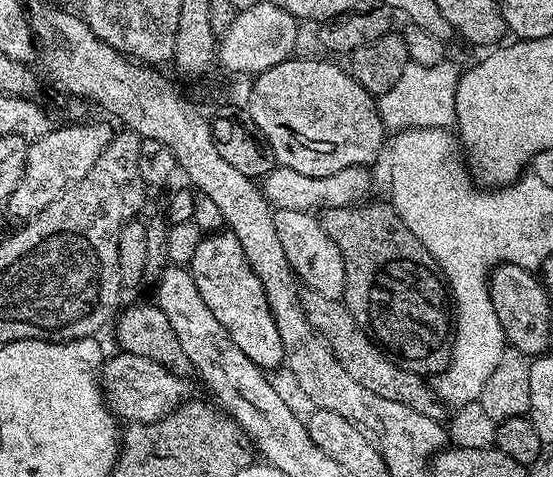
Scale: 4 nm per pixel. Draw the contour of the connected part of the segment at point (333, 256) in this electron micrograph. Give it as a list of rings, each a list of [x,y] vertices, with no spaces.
[[[300,209],[275,210],[276,234],[280,237],[280,245],[284,245],[284,253],[288,257],[288,265],[295,276],[307,288],[323,294],[328,299],[341,300],[346,288],[344,277],[344,257],[340,257],[340,249],[332,237],[322,227],[322,220],[317,214]]]

